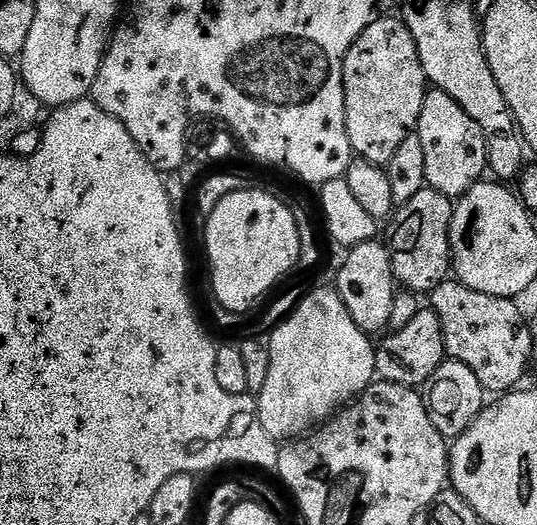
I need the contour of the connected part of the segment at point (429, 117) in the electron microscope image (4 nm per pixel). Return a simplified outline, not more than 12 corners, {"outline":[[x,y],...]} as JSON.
{"outline":[[429,90],[415,135],[426,184],[455,201],[488,171],[484,131]]}

